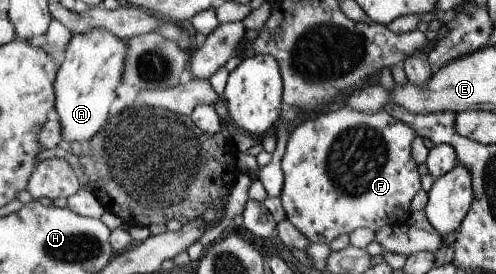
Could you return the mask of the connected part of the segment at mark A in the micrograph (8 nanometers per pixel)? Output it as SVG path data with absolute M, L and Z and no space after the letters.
M90 30L84 34L72 35L64 60L55 73L52 82L54 111L58 115L61 145L66 148L71 142L88 141L98 132L102 122L116 107L115 88L121 84L122 64L126 46L106 30Z

